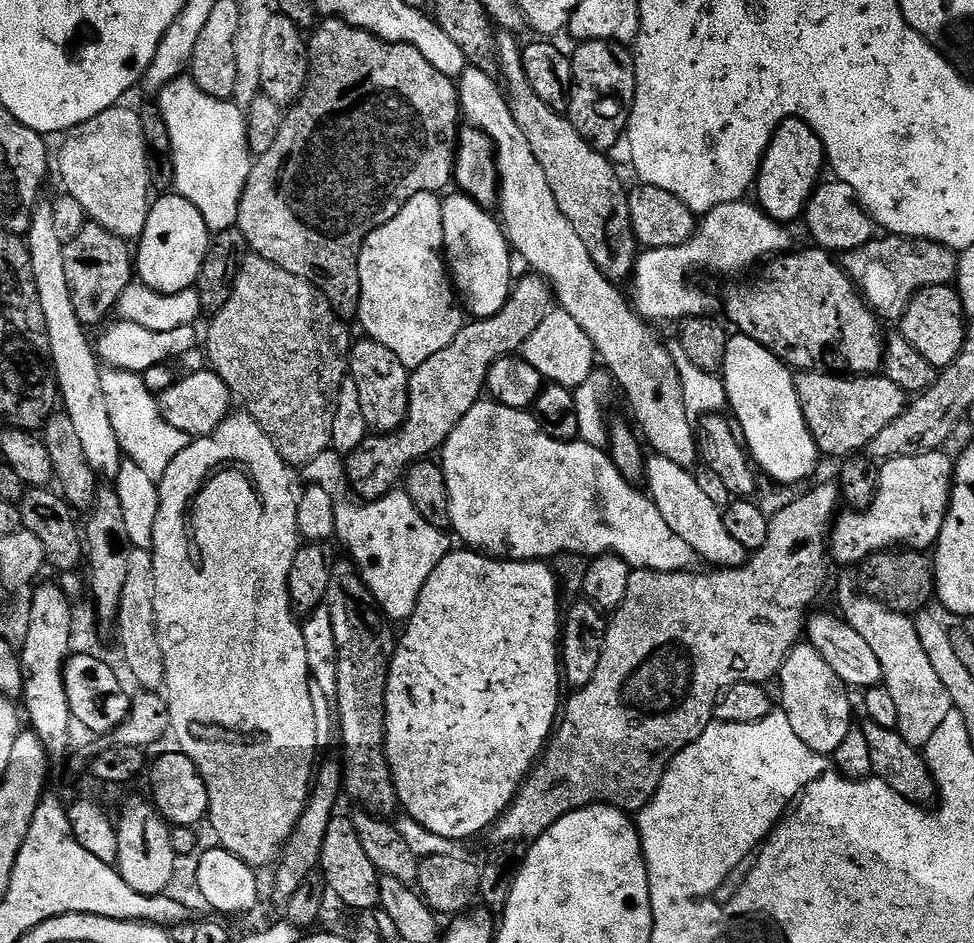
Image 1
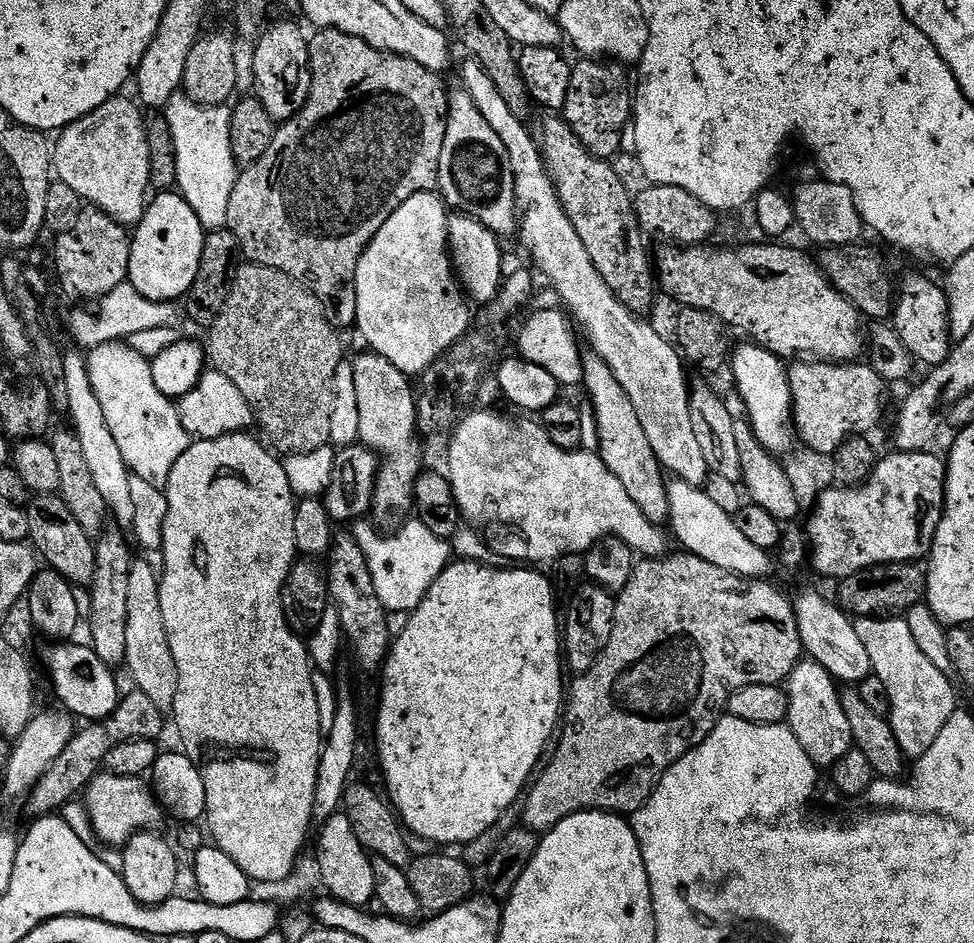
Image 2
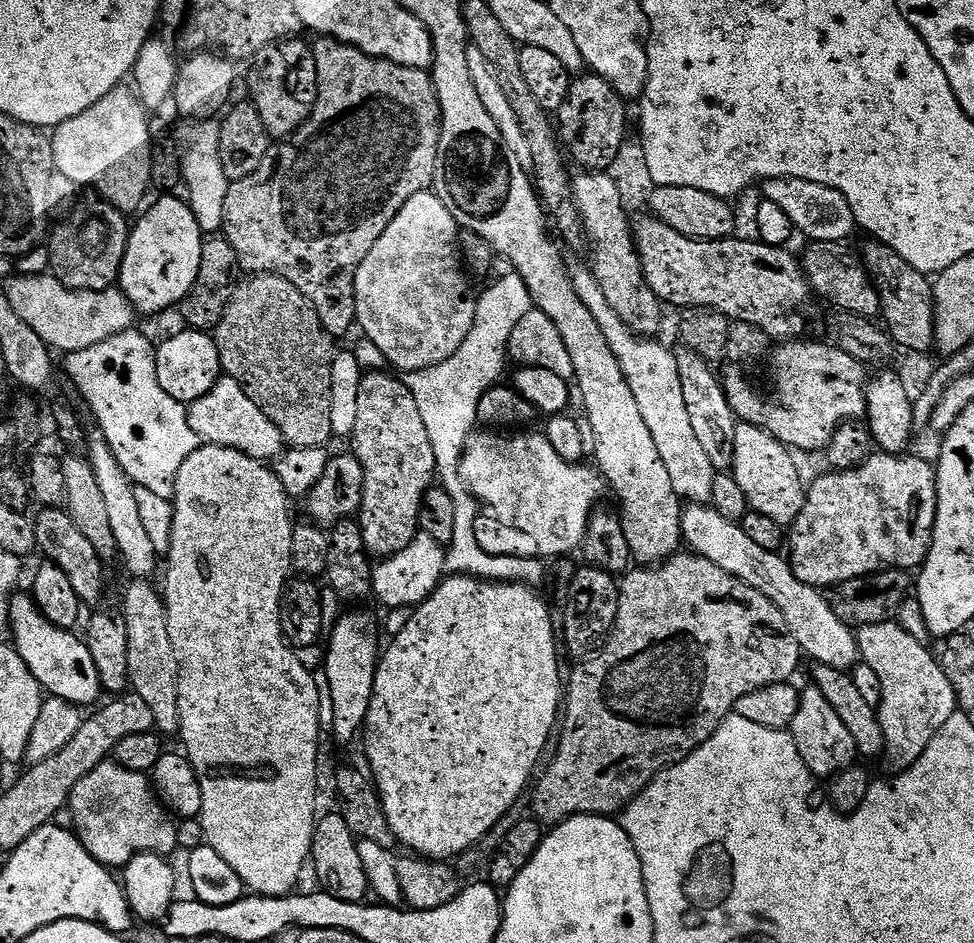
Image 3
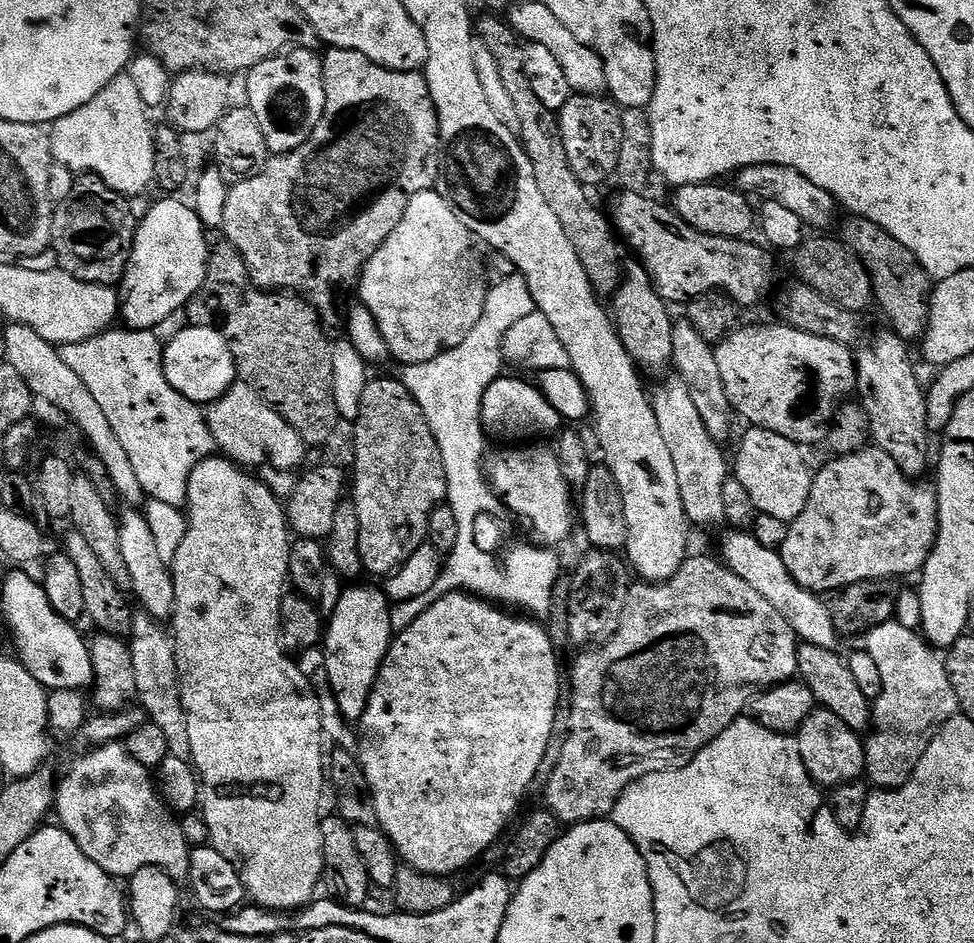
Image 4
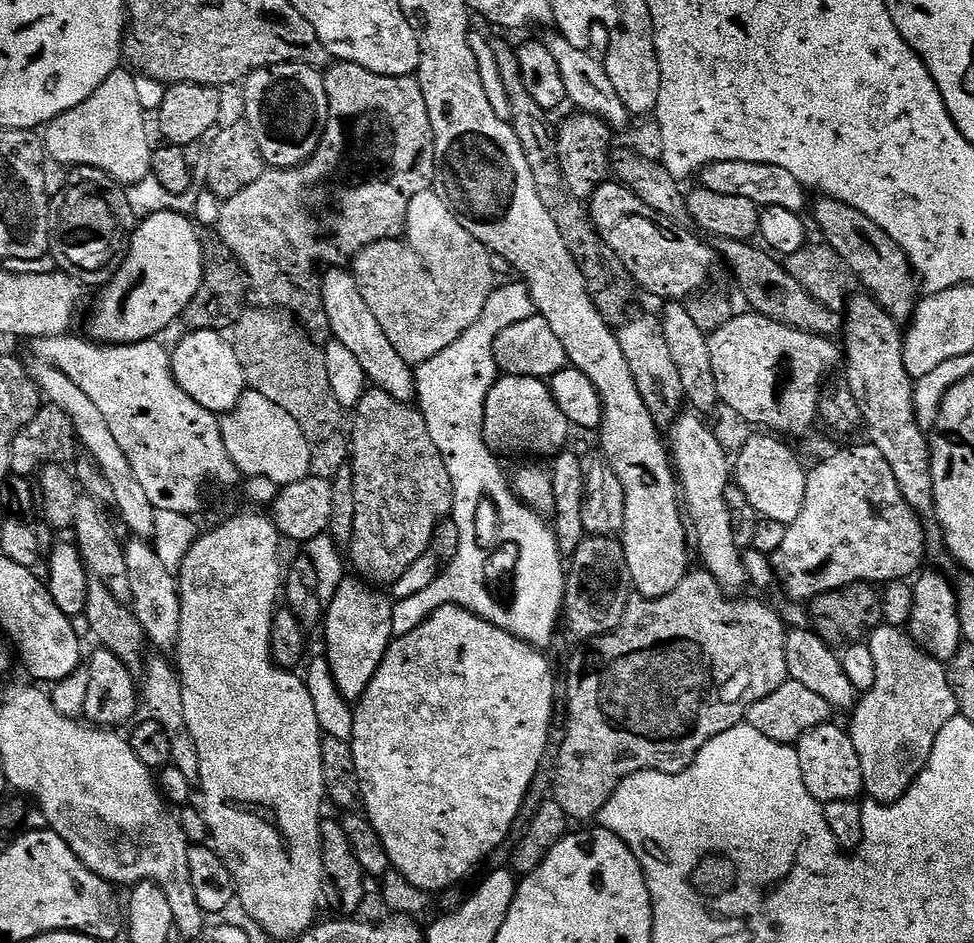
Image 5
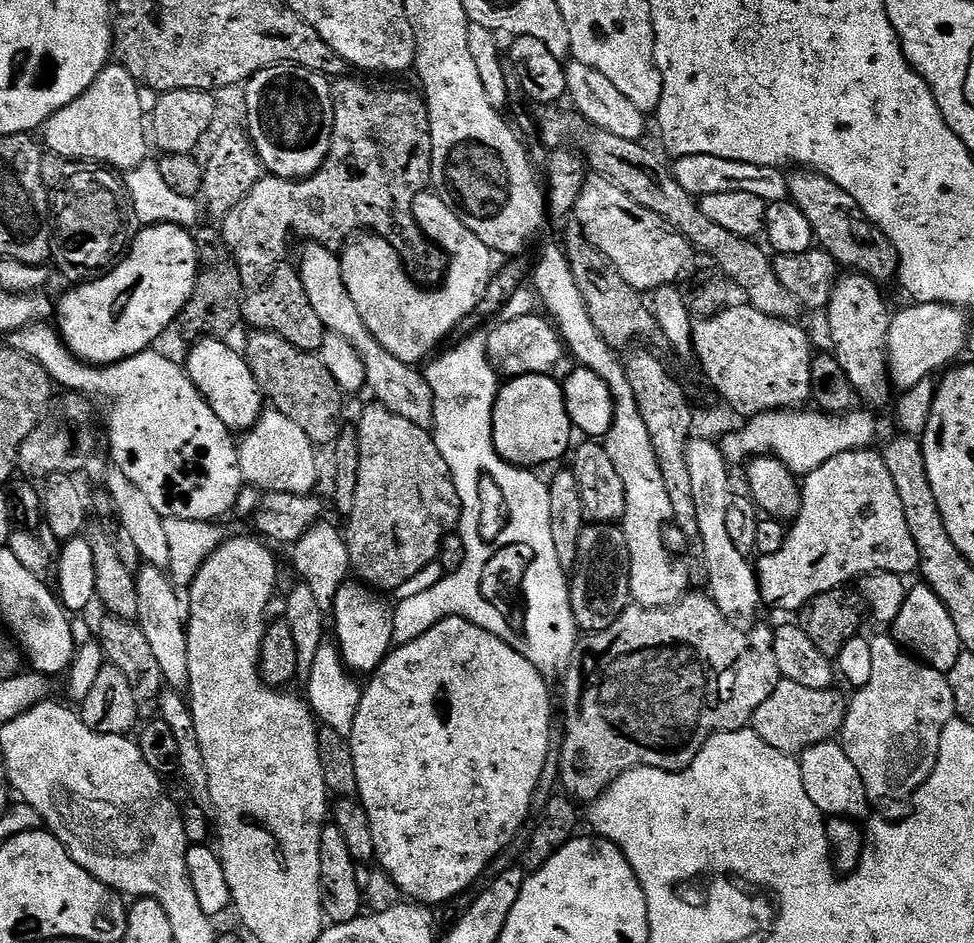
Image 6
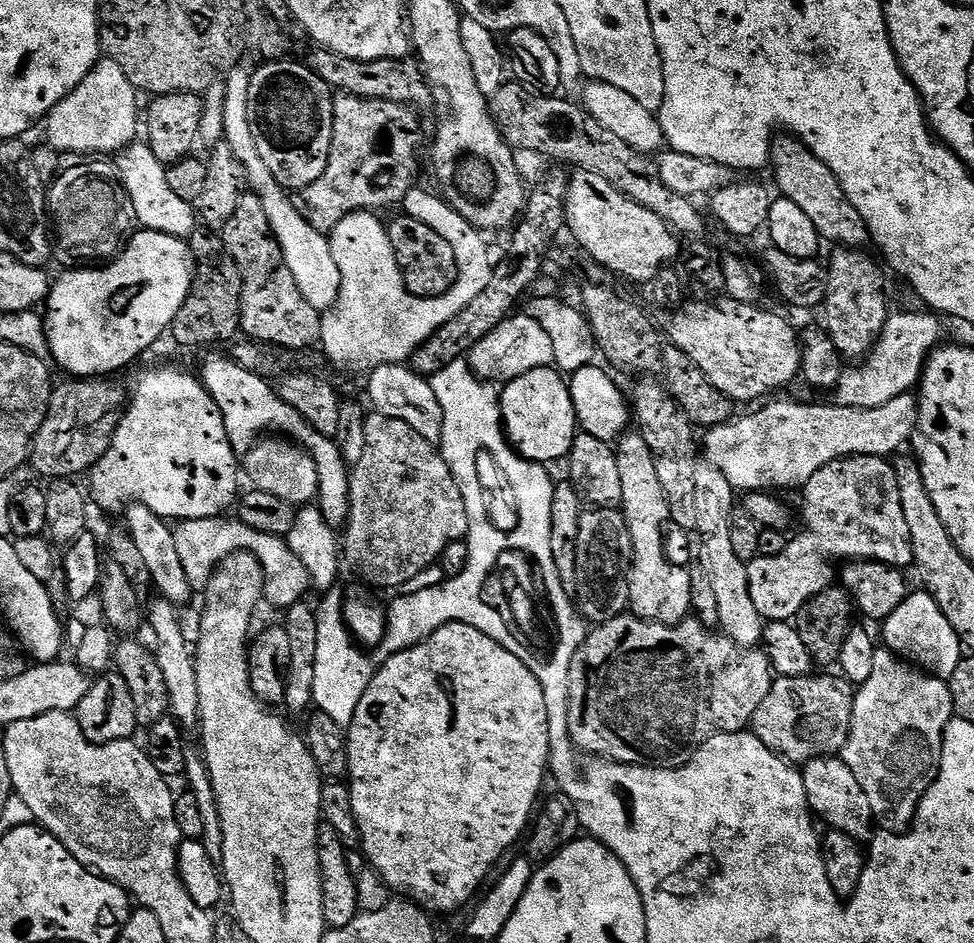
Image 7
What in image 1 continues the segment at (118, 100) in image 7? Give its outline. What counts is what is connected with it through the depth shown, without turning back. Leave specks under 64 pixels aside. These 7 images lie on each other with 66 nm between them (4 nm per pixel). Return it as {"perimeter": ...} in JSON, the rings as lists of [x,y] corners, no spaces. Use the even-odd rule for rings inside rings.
{"perimeter":[[[124,107],[107,108],[102,114],[71,129],[63,137],[64,145],[60,148],[60,180],[64,183],[63,191],[73,196],[82,205],[84,215],[91,223],[101,224],[103,228],[110,230],[116,236],[132,242],[142,234],[148,217],[150,153],[144,144],[139,111],[131,112],[130,109]]]}

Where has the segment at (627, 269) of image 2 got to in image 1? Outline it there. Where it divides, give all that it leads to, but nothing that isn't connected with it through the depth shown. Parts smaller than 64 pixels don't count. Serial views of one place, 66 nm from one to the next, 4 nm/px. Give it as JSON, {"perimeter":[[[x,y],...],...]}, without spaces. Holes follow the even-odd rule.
{"perimeter":[[[501,31],[496,37],[498,76],[502,81],[502,91],[508,98],[510,114],[514,114],[518,130],[526,134],[526,142],[530,142],[530,150],[534,150],[534,158],[538,158],[542,174],[546,174],[546,182],[550,182],[550,190],[554,190],[558,210],[566,214],[566,222],[574,226],[578,238],[582,238],[586,250],[590,250],[594,266],[598,266],[598,270],[613,282],[627,281],[635,269],[638,255],[636,236],[630,222],[629,189],[624,188],[615,166],[608,161],[609,157],[590,146],[567,115],[546,106],[546,102],[534,94],[534,86],[530,86],[530,78],[526,78],[524,50],[521,41],[516,40],[519,39],[513,33],[506,31]]]}

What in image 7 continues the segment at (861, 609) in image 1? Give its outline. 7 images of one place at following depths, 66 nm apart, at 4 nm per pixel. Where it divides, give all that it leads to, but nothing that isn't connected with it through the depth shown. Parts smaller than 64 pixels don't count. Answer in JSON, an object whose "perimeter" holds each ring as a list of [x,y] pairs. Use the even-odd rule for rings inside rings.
{"perimeter":[[[884,646],[874,654],[874,671],[854,692],[856,701],[846,746],[838,756],[850,766],[870,798],[873,821],[891,834],[903,834],[916,819],[920,800],[938,778],[944,731],[954,719],[947,683],[905,662]]]}

